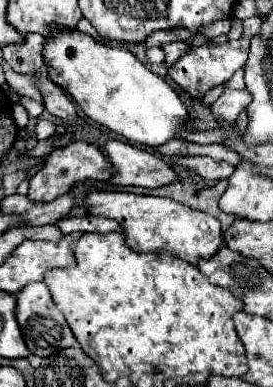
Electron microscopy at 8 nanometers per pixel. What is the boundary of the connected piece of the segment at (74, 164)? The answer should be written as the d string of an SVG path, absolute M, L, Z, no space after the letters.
M73 141L65 147L57 147L53 149L47 157L45 157L45 165L39 173L35 173L31 177L31 185L29 185L29 199L55 199L57 195L63 195L71 189L73 183L79 181L87 181L87 179L99 179L105 181L109 179L109 175L113 175L113 169L109 167L107 157L93 145L85 143L85 141Z

